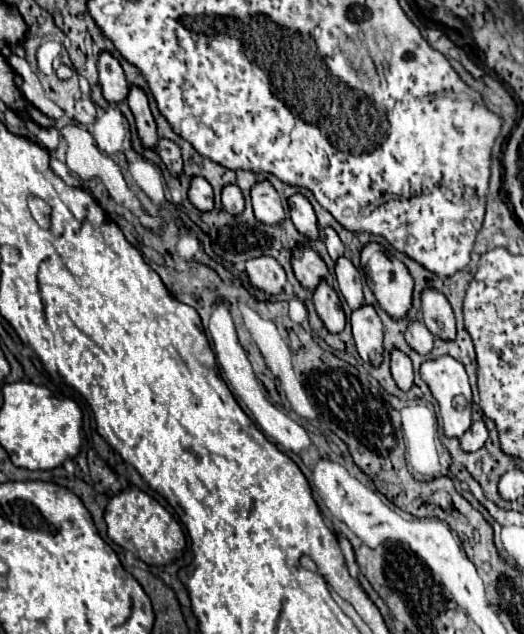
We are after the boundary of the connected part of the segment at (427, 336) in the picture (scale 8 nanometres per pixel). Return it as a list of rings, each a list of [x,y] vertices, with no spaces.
[[[413,322],[413,324],[409,326],[407,334],[405,334],[405,340],[407,340],[407,344],[409,344],[415,352],[427,356],[427,354],[433,350],[433,340],[435,340],[435,336],[433,336],[421,322]]]

